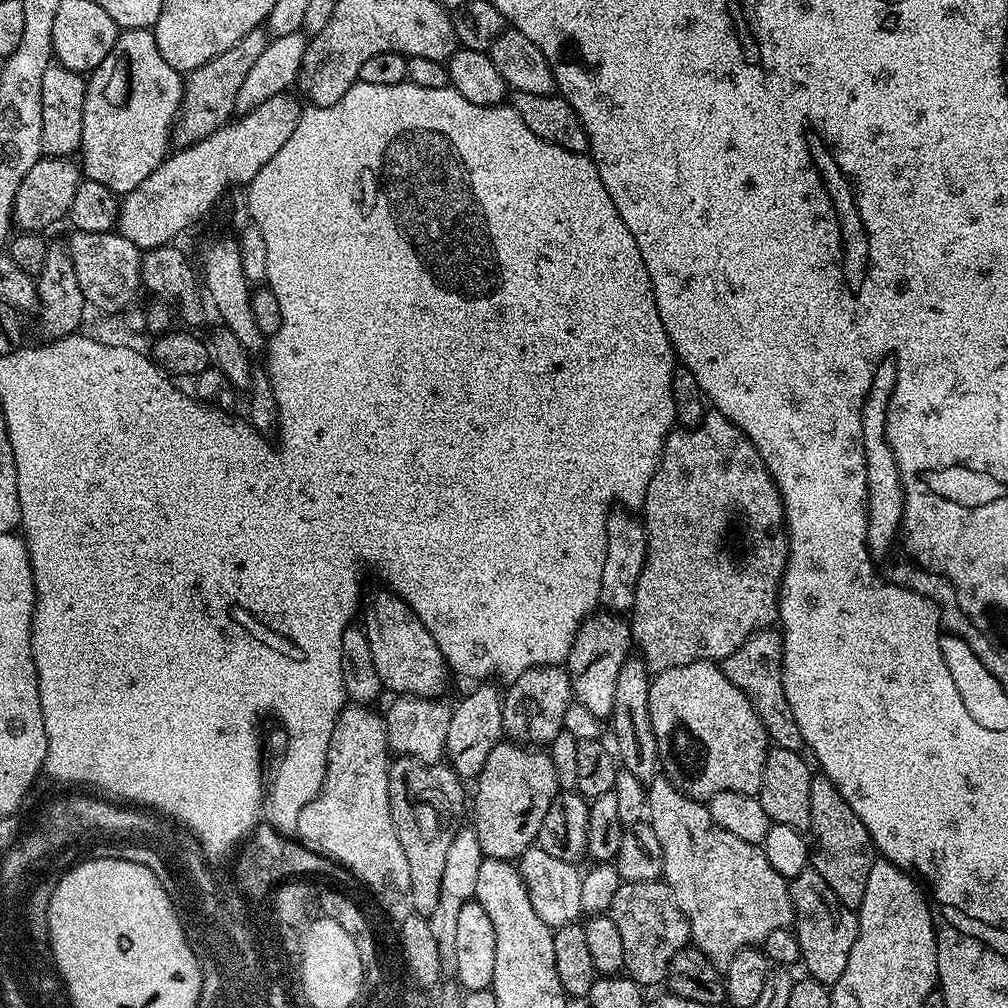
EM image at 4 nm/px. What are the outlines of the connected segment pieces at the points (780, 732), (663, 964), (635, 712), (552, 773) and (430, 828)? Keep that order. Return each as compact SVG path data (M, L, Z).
M775 627L763 628L750 634L750 638L746 638L746 642L734 650L734 654L719 661L719 666L726 678L730 678L730 682L734 682L734 686L738 686L746 698L750 698L769 741L777 748L800 752L805 747L802 730L798 730L798 722L794 722L794 714L790 714L790 702L786 702L786 690L782 686L783 653L783 635Z
M663 879L621 882L618 894L614 894L612 899L610 915L622 938L623 971L641 986L663 985L667 981L668 967L674 954L690 944L690 926L674 902L672 889Z
M630 658L618 670L618 686L614 686L614 706L610 723L612 723L612 736L616 739L615 751L618 753L619 763L634 778L650 782L658 775L660 768L660 755L656 749L656 739L650 726L650 669L643 659Z
M497 742L494 750L490 750L490 758L486 758L486 766L482 766L480 775L474 780L476 797L470 800L470 824L475 829L483 855L490 860L519 861L522 853L537 843L539 828L546 818L551 800L561 791L554 762L547 751L524 747L528 746L520 742Z
M397 755L388 765L388 789L390 790L390 814L394 818L394 826L398 830L398 842L402 842L402 850L406 854L406 866L410 866L410 901L417 913L431 914L439 904L439 892L442 886L442 872L445 869L446 854L449 853L450 844L454 841L455 834L462 827L460 815L466 812L466 796L464 800L465 781L447 763L437 762L434 764L421 764L413 756Z

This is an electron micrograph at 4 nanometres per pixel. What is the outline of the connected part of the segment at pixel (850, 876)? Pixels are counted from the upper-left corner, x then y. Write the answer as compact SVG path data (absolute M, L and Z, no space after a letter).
M823 774L813 775L810 782L810 864L826 878L842 906L859 910L866 894L866 878L874 863L874 845L862 818L850 810L850 802L838 794L838 786Z

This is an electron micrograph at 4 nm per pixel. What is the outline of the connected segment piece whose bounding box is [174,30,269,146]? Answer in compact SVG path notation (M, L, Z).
M260 30L246 34L246 38L234 42L234 46L226 50L226 54L210 58L210 62L198 66L183 77L184 96L180 100L180 111L174 125L174 140L177 145L196 144L229 123L235 111L238 89L242 86L246 74L250 74L254 62L258 62L262 50L266 50L268 41L269 37Z

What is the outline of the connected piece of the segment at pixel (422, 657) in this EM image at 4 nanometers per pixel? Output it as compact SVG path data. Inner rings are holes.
M391 590L383 591L374 593L369 600L367 597L369 608L363 609L362 621L381 685L387 691L389 688L392 694L401 696L443 697L450 669L442 650L438 650L438 642L434 642L430 630L426 630L424 623L413 614L403 598Z

